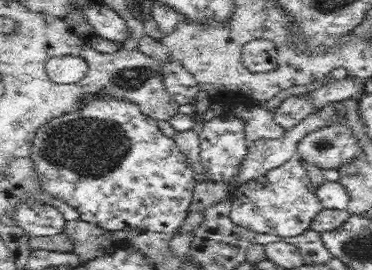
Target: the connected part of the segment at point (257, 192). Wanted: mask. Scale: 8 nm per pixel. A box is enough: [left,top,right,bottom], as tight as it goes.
[230,156,322,236]

